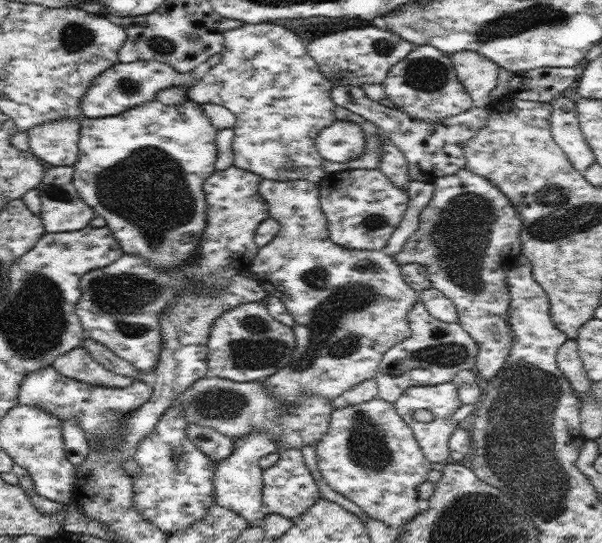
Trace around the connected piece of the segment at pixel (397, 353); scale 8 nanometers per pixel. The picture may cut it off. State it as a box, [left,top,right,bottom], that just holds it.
[374,299,478,404]

